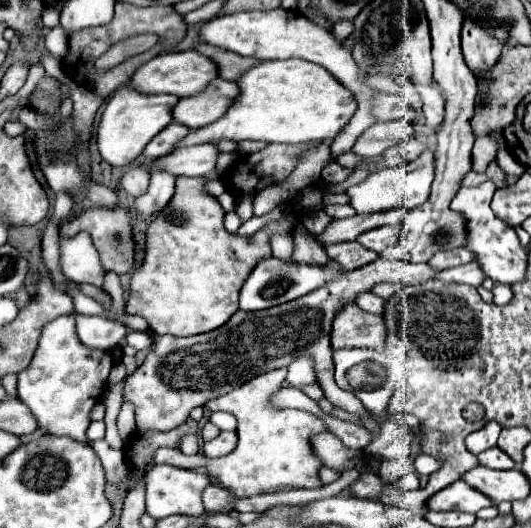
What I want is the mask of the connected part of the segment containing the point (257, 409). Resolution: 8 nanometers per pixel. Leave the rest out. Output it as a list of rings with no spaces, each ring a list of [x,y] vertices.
[[[277,368],[277,370],[265,372],[265,374],[251,378],[243,386],[235,388],[233,392],[207,402],[207,408],[211,412],[223,410],[237,418],[239,442],[237,442],[237,448],[230,454],[221,456],[221,458],[207,458],[201,454],[189,457],[178,448],[160,448],[155,452],[154,463],[192,469],[194,462],[204,462],[203,466],[205,466],[211,482],[223,486],[237,498],[269,492],[277,486],[295,486],[295,488],[323,486],[323,482],[319,480],[319,468],[323,464],[311,452],[309,438],[313,434],[325,432],[327,428],[323,428],[323,422],[309,412],[277,408],[271,404],[273,394],[283,388],[285,376],[287,376],[287,368]]]

